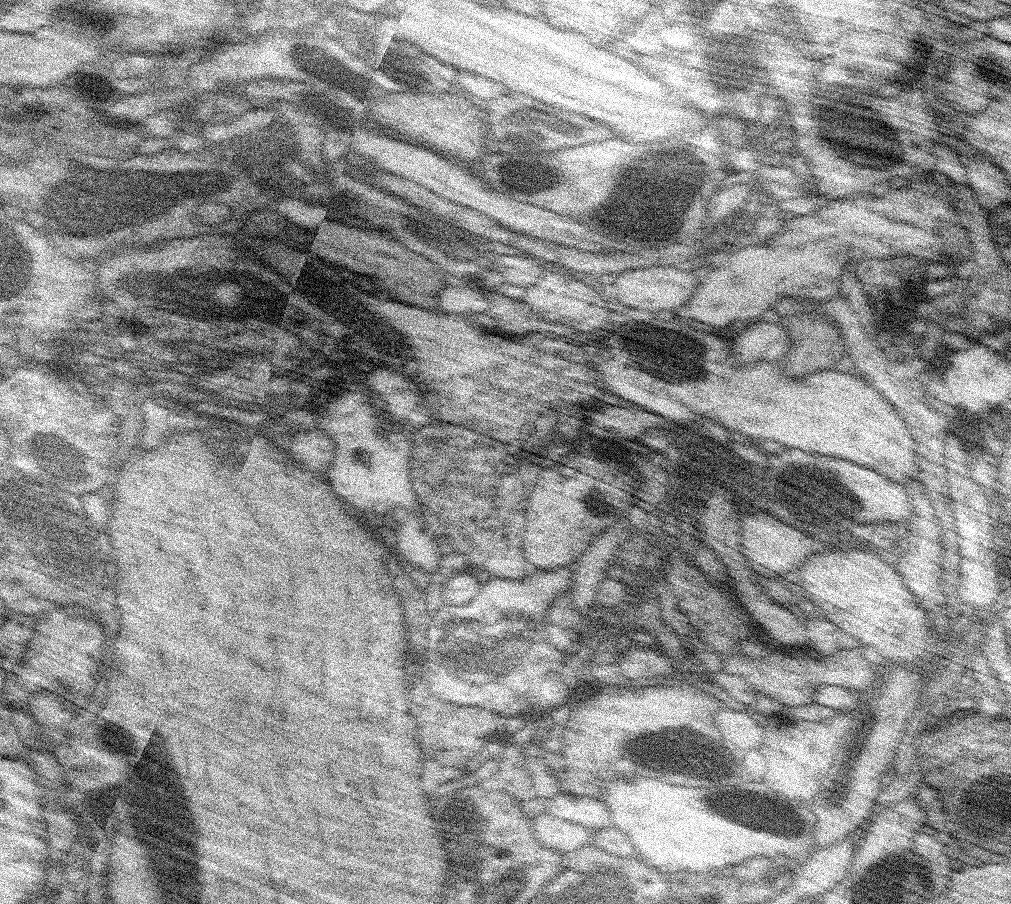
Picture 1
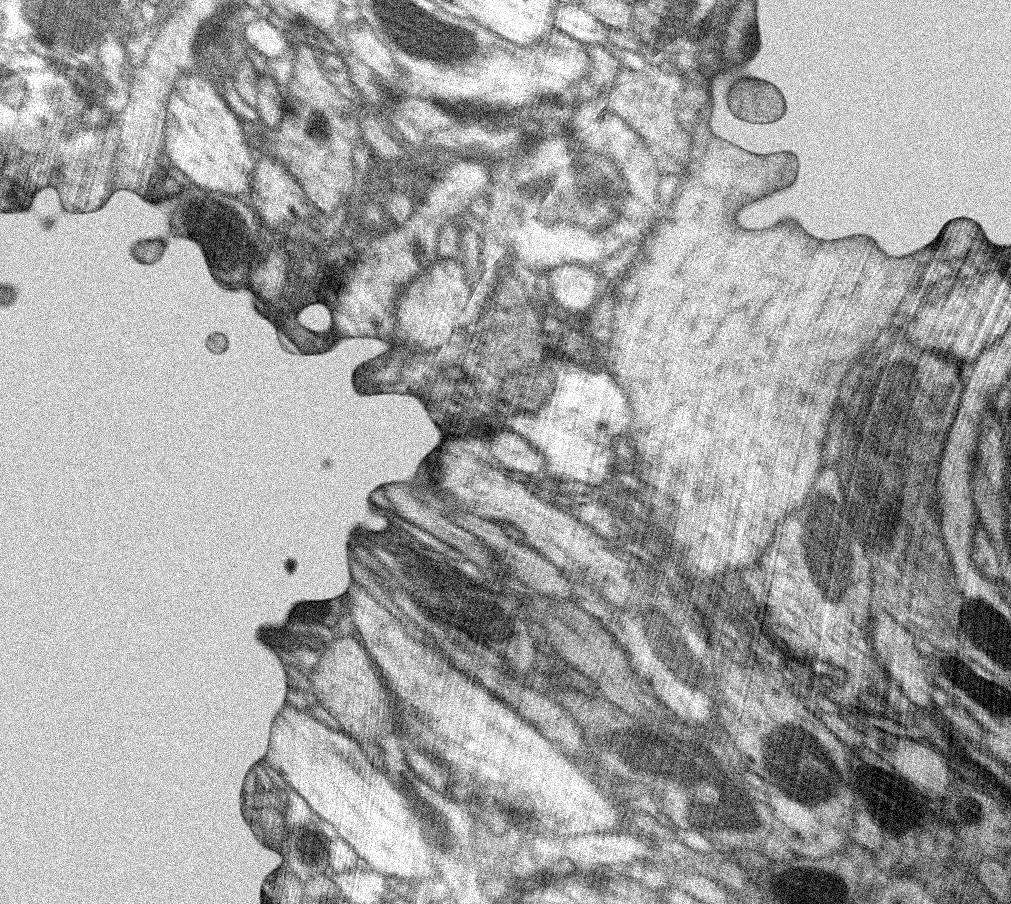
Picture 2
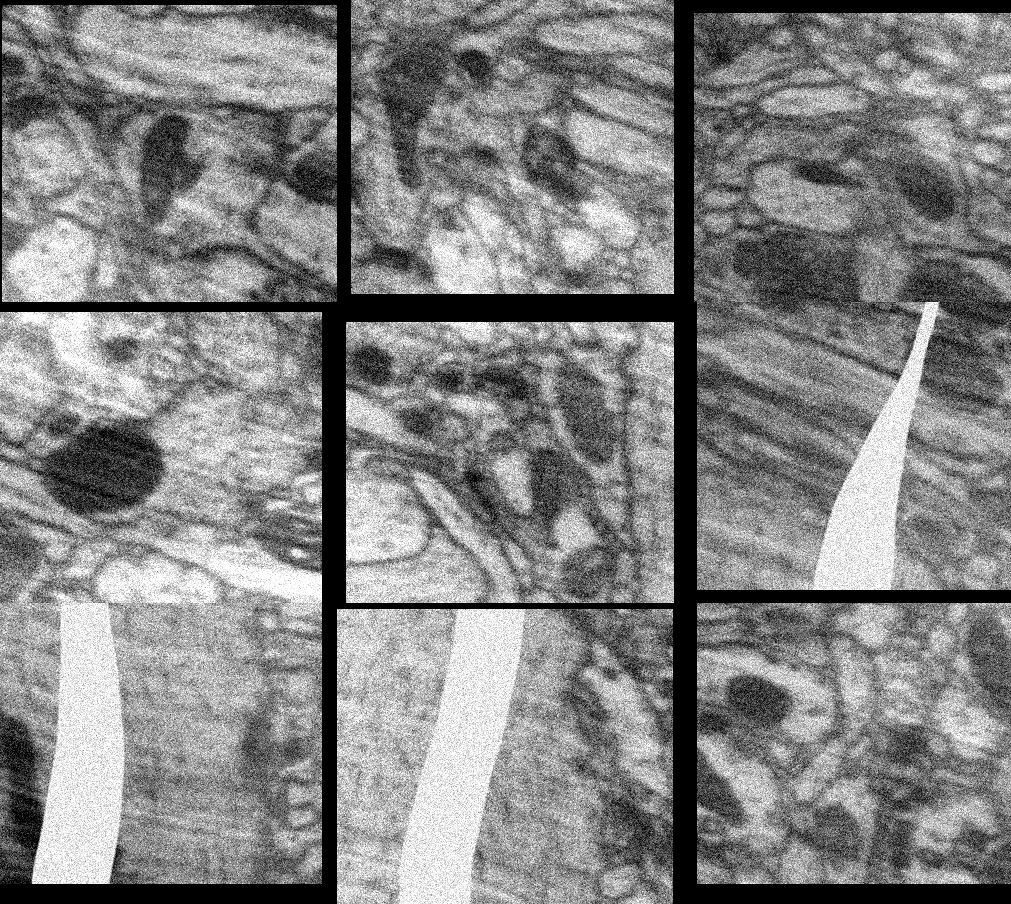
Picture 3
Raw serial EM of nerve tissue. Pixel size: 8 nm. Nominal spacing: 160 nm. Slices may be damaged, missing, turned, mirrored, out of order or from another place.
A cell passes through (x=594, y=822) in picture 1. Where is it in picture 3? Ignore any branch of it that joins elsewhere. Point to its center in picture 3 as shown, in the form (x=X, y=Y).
(x=717, y=199)

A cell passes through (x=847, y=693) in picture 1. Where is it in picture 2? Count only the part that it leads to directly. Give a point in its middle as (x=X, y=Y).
(x=259, y=34)

